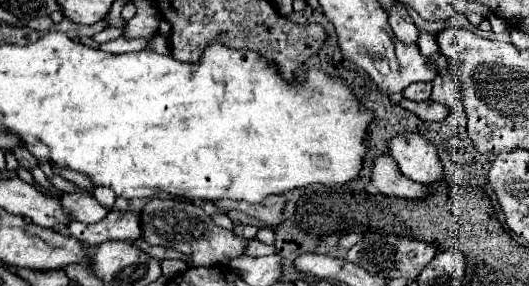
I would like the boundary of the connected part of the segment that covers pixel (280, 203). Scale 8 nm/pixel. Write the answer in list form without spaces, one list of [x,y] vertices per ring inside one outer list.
[[[271,196],[265,198],[261,204],[249,204],[249,202],[237,202],[237,200],[221,200],[217,202],[219,208],[225,210],[241,210],[245,214],[251,214],[255,218],[259,218],[265,224],[277,226],[283,224],[283,208],[287,204],[285,196]]]

